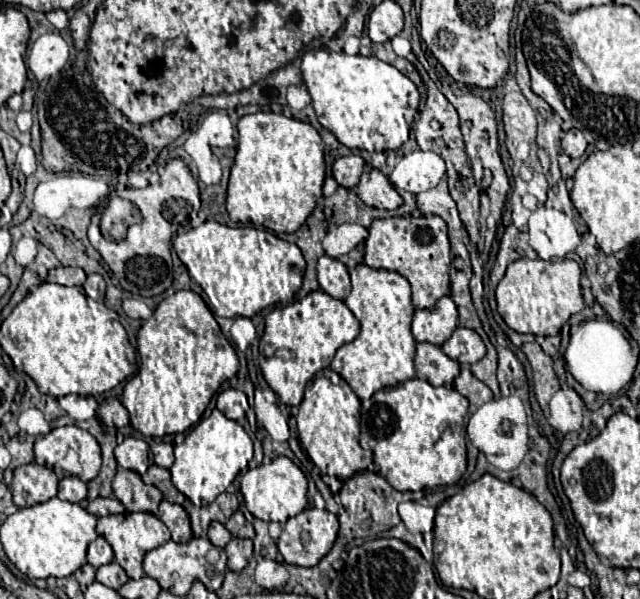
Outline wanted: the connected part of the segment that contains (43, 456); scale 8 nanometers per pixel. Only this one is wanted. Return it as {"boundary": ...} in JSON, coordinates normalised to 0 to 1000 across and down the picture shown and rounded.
{"boundary":[[[123,711],[83,715],[67,731],[58,731],[55,771],[73,781],[83,781],[95,765],[102,765],[108,748],[114,748],[127,765],[130,805],[145,801],[158,781],[158,748],[155,748],[155,738]]]}

